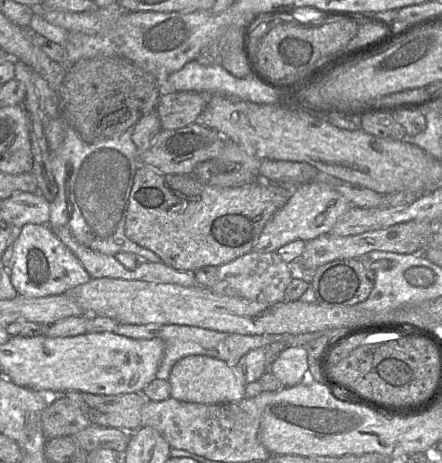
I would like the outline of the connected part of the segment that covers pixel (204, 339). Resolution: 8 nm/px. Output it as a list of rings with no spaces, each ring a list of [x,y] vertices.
[[[119,323],[114,331],[118,335],[132,339],[159,338],[165,344],[164,354],[156,373],[156,379],[168,381],[170,371],[174,364],[183,357],[190,355],[202,355],[219,359],[230,366],[235,366],[238,361],[249,351],[266,348],[274,341],[282,341],[288,346],[305,346],[308,342],[317,339],[323,332],[311,332],[305,334],[271,334],[271,335],[241,335],[235,333],[218,332],[205,328],[186,325],[145,324],[133,325]]]

